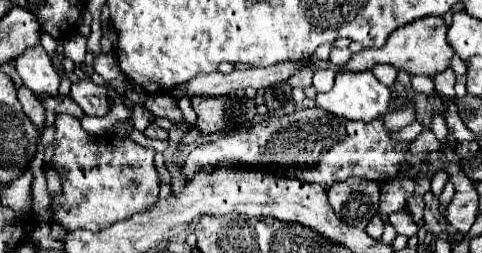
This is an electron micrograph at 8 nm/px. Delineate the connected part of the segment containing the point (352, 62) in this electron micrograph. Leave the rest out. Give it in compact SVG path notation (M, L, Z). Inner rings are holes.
M424 16L418 18L406 26L402 26L400 30L394 30L386 44L382 48L364 48L358 54L352 54L352 58L348 60L348 64L344 66L334 66L330 60L318 60L316 56L310 58L310 66L320 70L320 68L330 68L334 72L364 72L364 70L372 70L376 64L390 64L398 70L404 70L408 74L424 74L424 76L436 76L444 70L450 68L450 60L452 60L452 48L446 42L446 32L448 26L444 22L442 16Z

